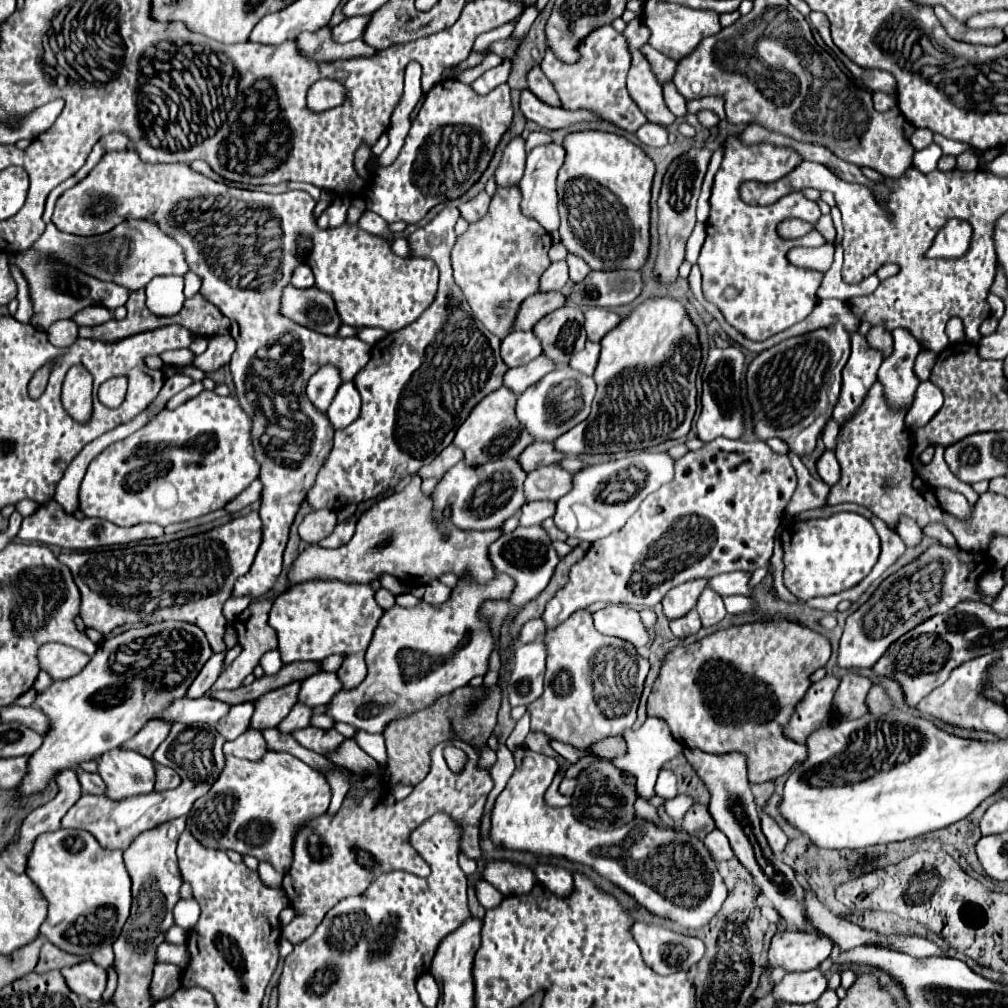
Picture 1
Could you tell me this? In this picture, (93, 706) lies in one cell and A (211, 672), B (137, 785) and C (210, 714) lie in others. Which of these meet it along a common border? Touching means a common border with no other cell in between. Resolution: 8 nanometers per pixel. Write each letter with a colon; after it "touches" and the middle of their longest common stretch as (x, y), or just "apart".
A: touches (198, 674)
B: touches (108, 750)
C: touches (168, 705)

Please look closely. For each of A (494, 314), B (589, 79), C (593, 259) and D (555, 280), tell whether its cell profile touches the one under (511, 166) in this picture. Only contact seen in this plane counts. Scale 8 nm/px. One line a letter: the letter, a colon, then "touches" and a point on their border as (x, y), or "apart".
A: touches (508, 186)
B: apart
C: apart
D: apart

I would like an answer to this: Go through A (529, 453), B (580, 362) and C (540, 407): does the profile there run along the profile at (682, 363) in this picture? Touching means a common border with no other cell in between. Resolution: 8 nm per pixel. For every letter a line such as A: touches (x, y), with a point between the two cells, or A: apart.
A: touches (558, 449)
B: touches (598, 359)
C: touches (589, 413)

